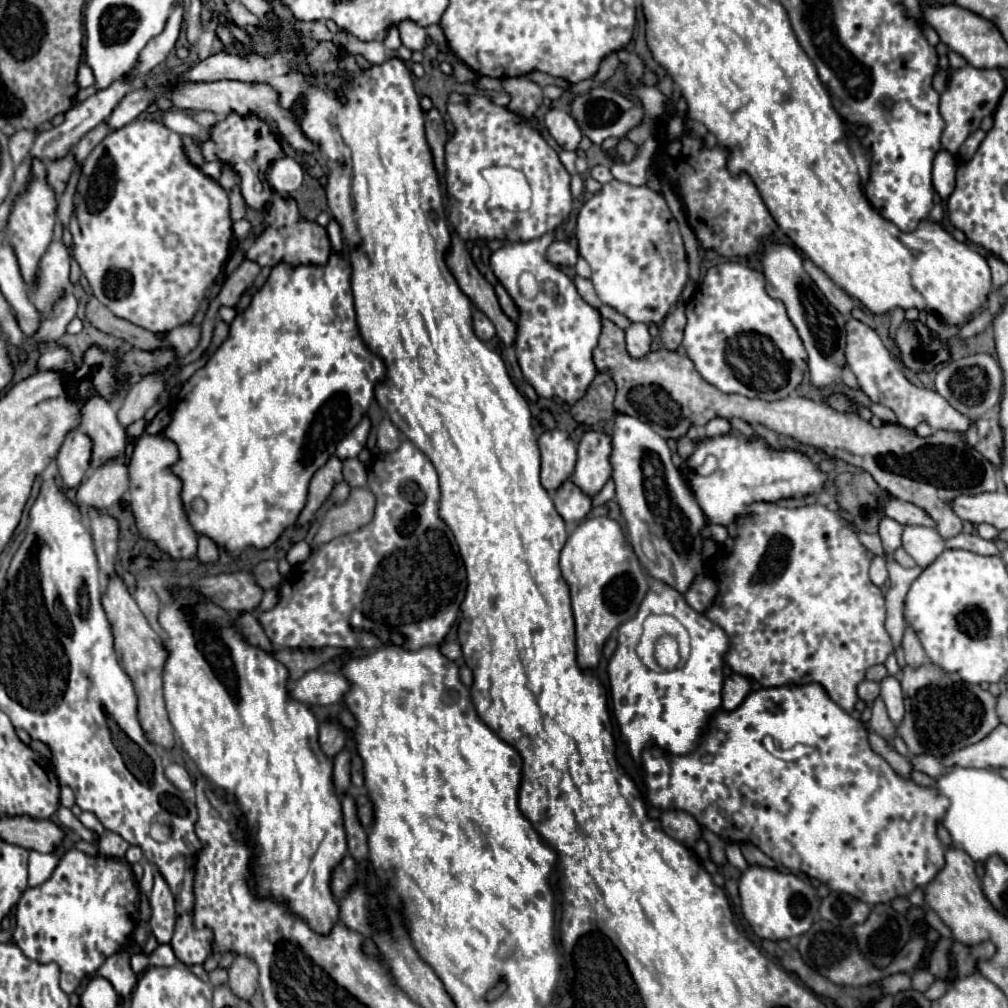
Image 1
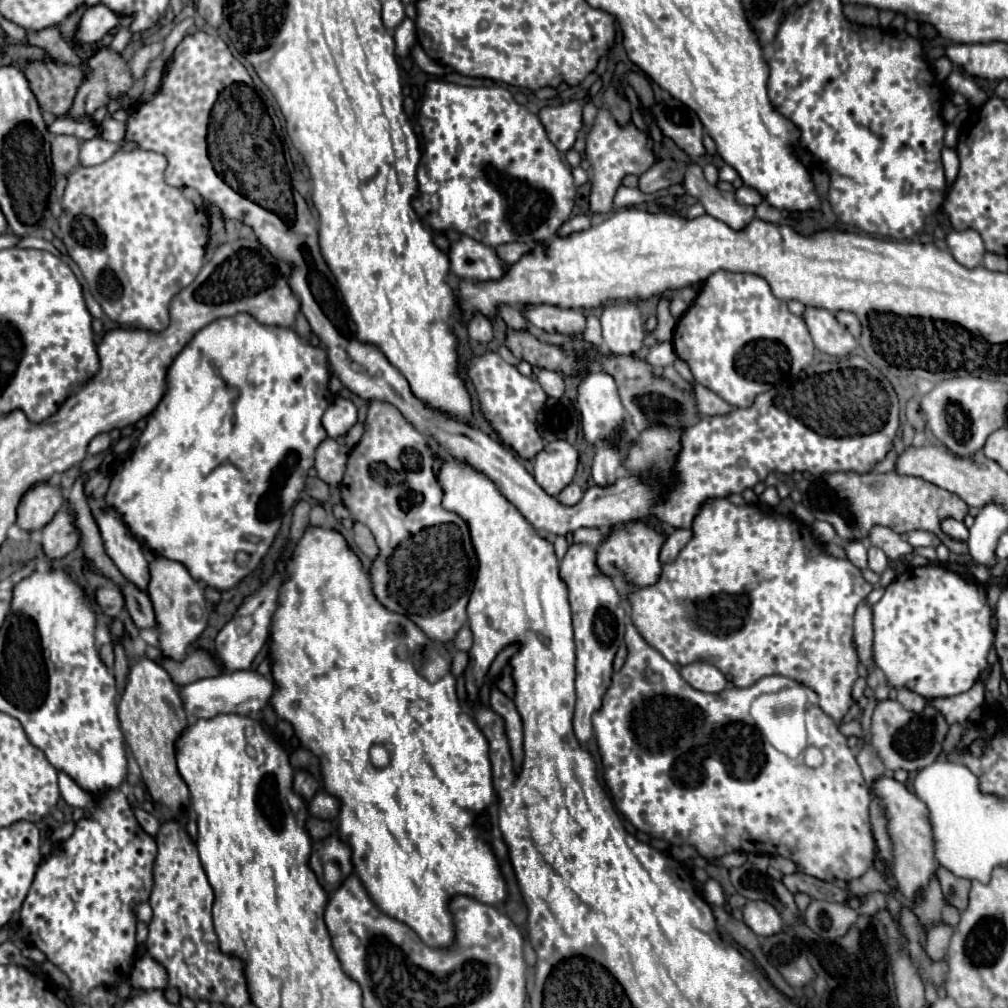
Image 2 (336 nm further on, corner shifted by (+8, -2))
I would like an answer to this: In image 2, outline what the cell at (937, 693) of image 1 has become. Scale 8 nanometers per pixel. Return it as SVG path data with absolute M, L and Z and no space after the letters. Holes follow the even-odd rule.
M885 699L877 701L875 705L871 731L871 745L877 749L881 761L885 761L887 771L919 771L937 761L937 757L943 753L943 741L947 737L949 723L945 715L931 703L927 703L927 707L921 713L915 713L905 709L897 699Z

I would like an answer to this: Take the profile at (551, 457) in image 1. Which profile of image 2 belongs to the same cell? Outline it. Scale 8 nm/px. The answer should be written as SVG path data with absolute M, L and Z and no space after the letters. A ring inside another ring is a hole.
M567 441L547 443L533 459L533 477L545 493L557 497L565 485L575 477L577 449Z

